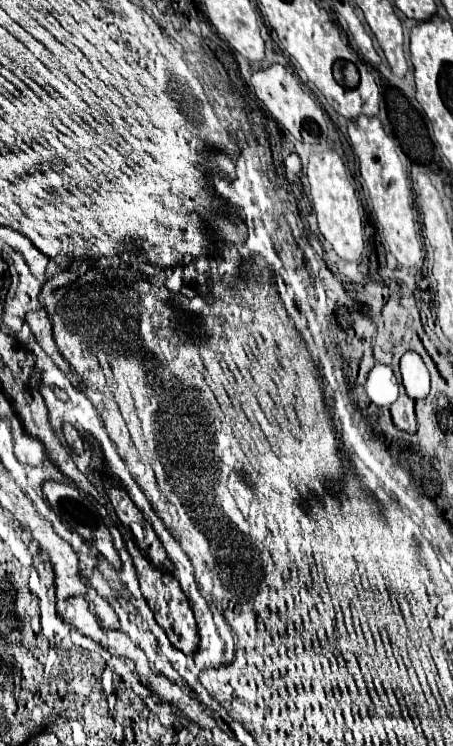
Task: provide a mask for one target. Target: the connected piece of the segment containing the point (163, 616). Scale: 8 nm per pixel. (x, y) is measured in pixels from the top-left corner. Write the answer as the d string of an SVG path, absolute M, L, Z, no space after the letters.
M117 525L121 535L123 535L123 541L125 541L125 547L129 551L129 555L133 557L133 565L135 565L135 573L137 573L137 579L139 579L139 587L141 587L141 593L147 601L147 605L151 607L153 615L155 615L155 621L163 627L163 631L167 633L171 645L179 651L183 651L185 655L193 655L197 651L197 643L199 643L199 635L197 635L197 623L195 623L195 617L193 617L193 611L189 607L189 601L187 597L183 595L179 583L175 581L175 577L171 573L165 573L161 569L157 569L155 565L149 563L149 559L137 549L137 545L133 543L131 539L131 533L129 529L125 529L123 525Z

